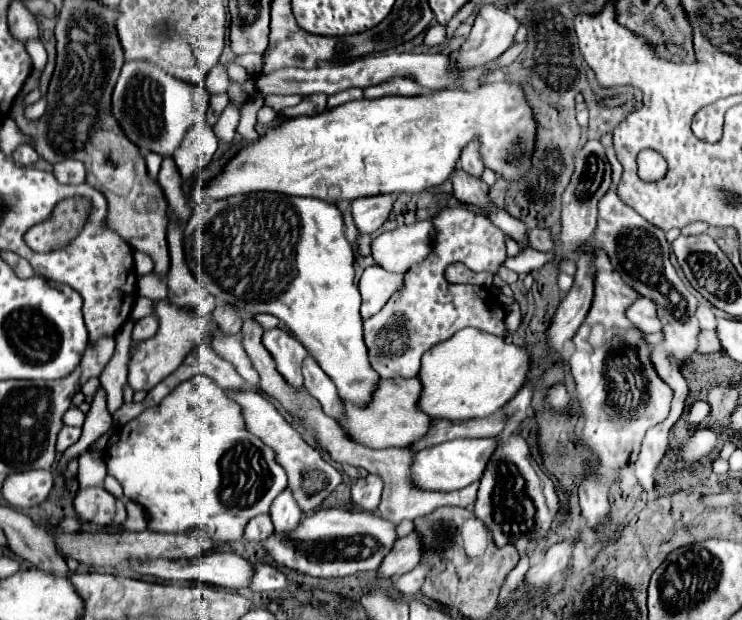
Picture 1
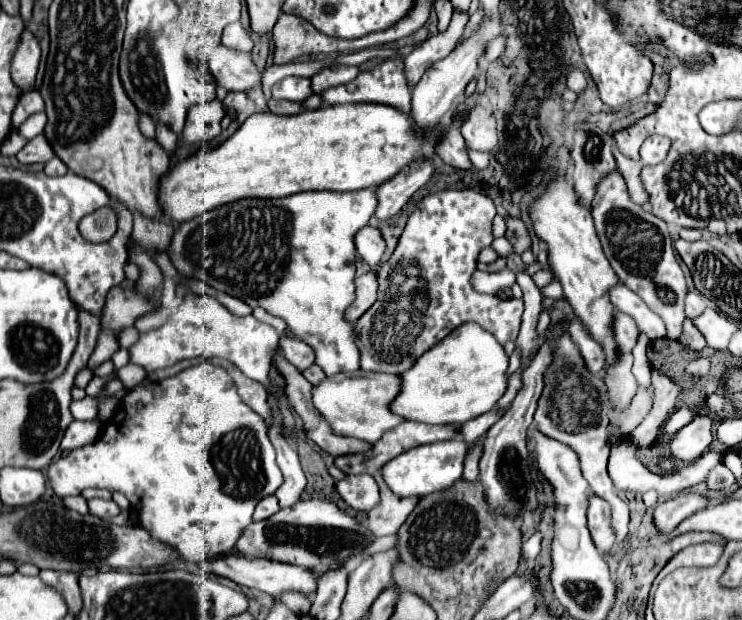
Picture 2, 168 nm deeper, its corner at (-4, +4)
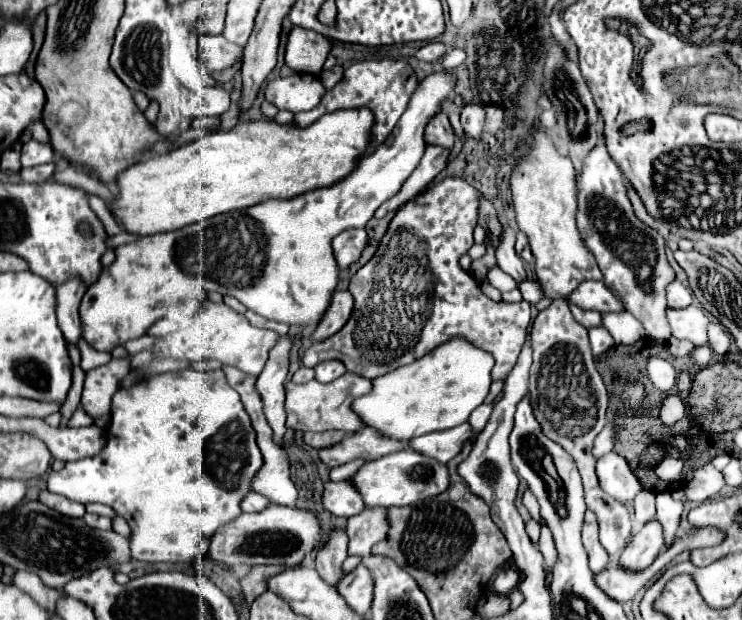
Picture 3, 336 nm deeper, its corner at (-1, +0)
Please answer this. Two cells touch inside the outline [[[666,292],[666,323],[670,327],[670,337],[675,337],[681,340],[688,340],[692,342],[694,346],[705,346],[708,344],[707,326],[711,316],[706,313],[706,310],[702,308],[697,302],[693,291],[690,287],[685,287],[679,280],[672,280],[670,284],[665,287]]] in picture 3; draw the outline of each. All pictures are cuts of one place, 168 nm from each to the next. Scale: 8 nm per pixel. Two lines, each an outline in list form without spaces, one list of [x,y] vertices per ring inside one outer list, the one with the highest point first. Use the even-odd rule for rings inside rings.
[[[674,279],[667,284],[665,292],[668,308],[686,308],[695,302],[693,291],[690,290],[690,287],[685,287],[679,280]]]
[[[697,302],[681,309],[666,309],[666,323],[670,327],[670,337],[688,340],[694,346],[708,344],[707,326],[711,316]]]

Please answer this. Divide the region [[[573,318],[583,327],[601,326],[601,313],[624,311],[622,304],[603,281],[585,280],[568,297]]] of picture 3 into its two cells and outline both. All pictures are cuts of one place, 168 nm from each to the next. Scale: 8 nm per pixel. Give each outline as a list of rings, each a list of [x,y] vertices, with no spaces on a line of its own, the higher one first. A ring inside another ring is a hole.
[[[585,280],[572,291],[568,303],[573,303],[582,310],[599,313],[624,311],[622,304],[603,281]]]
[[[568,303],[569,310],[571,311],[571,315],[573,315],[573,318],[579,322],[579,324],[582,324],[583,327],[587,329],[591,329],[596,326],[601,326],[601,313],[597,311],[587,311],[582,310],[579,308],[579,306]]]

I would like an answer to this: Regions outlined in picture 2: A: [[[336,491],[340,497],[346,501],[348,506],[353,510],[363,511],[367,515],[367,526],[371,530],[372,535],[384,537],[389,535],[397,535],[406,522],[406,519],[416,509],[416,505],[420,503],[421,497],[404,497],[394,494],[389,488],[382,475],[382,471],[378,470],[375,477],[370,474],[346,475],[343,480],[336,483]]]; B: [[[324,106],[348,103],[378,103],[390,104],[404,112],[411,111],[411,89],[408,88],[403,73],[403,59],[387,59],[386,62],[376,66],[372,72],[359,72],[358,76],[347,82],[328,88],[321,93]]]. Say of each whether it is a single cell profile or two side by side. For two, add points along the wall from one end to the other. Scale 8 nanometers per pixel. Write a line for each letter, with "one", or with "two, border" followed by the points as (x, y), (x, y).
A: two, border (375, 477), (380, 498), (379, 502), (366, 514)
B: one

